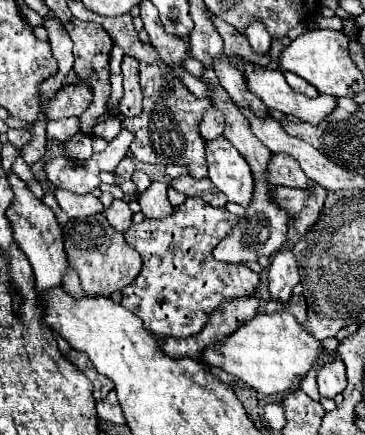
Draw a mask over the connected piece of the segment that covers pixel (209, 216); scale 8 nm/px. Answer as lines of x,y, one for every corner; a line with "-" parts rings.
187,198
181,206
175,208
173,216
167,220
143,220
141,224
131,224
125,232
125,240
135,248
143,258
143,270
133,280
133,284
121,290
121,306
131,310
143,320
145,330
165,336
193,336
203,330
209,322
209,316
223,304
235,298
249,298
255,294
261,284
259,274
245,264
227,264
213,258
213,248
231,234
233,226
239,222
239,216
227,212
227,208
213,208
201,198

